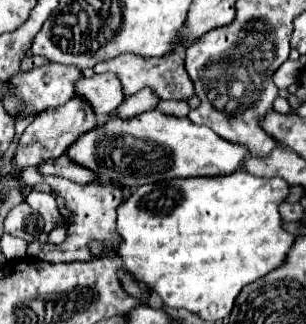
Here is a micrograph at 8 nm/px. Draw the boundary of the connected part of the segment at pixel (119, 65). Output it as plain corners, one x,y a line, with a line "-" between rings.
171,52
163,58
139,58
139,54
121,54
117,58
111,58
107,62
99,62
95,68
93,68
97,74
101,72
113,72
119,76
121,84
123,84
123,92
125,96
131,96
135,92
139,92
141,88
149,86
157,92
157,96
161,96
163,100
189,100
191,96
195,96
195,90
193,90
193,82
183,66
183,56
181,52

